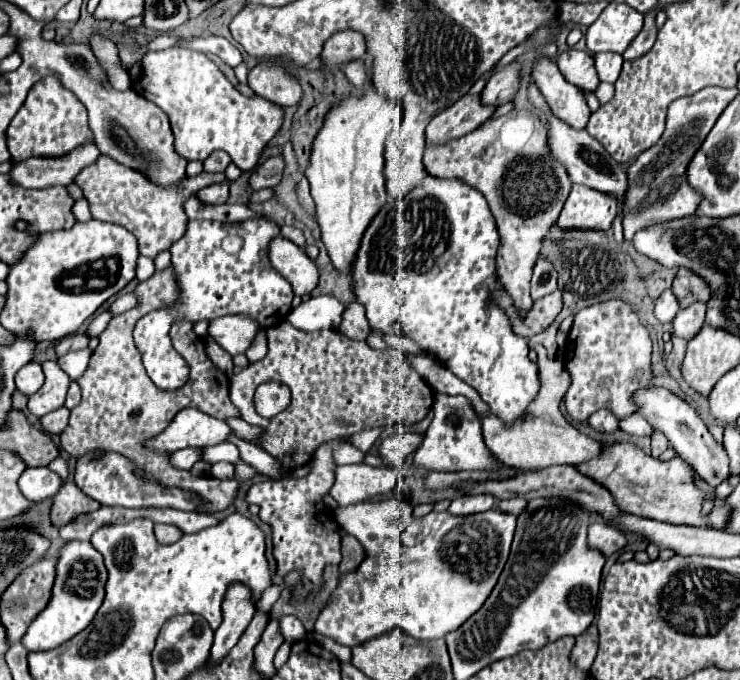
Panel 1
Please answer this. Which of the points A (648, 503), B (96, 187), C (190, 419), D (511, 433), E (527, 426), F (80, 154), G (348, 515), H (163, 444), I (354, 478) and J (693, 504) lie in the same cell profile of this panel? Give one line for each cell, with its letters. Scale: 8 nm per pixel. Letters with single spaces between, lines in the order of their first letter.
A J
B
C H
D E
F
G
I

